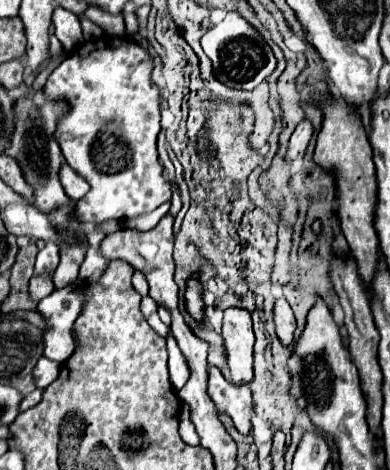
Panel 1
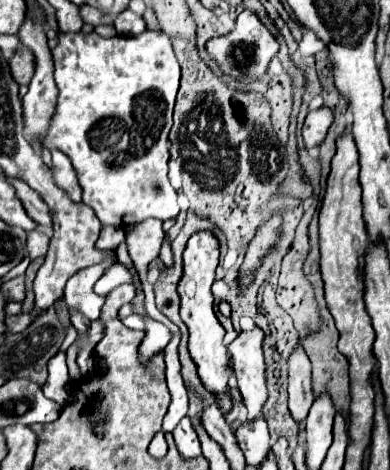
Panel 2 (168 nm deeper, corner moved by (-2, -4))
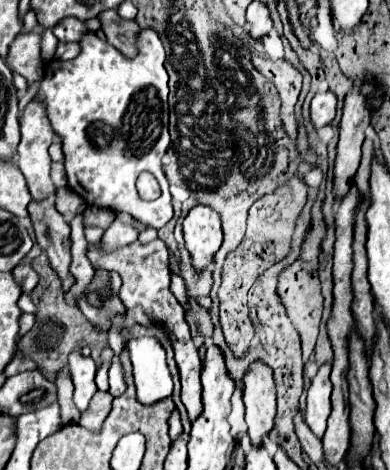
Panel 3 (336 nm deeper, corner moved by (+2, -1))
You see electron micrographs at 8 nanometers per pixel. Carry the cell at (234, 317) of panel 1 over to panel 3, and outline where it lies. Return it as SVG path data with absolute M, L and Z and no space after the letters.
M254 363L244 377L244 403L248 435L254 447L262 447L262 439L274 429L276 417L276 387L272 369L264 363Z

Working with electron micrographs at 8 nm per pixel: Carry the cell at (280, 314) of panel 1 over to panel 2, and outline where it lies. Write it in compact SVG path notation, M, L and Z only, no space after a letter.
M300 344L288 356L288 394L290 394L290 412L292 416L304 424L304 418L314 402L310 388L310 362Z

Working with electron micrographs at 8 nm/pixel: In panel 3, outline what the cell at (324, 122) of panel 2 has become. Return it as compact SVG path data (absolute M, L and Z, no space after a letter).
M330 89L318 91L312 99L310 115L312 115L312 123L316 129L332 123L336 117L336 95Z

